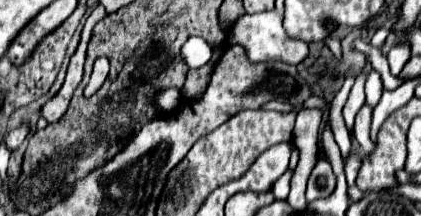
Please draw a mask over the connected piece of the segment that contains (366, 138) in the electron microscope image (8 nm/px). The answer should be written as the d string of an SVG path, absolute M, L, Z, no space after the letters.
M364 104L355 117L354 135L363 150L370 155L375 149L375 144L370 139L370 123L372 118L372 107Z

